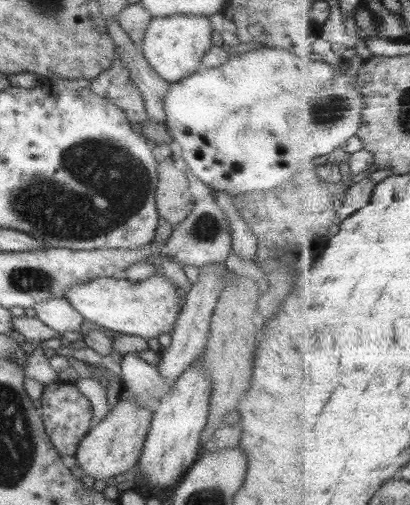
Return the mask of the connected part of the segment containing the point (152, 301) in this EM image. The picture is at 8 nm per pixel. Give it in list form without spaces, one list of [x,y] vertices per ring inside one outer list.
[[[158,272],[144,280],[130,282],[126,277],[93,277],[84,284],[72,286],[65,294],[68,303],[85,319],[104,329],[147,340],[161,333],[171,333],[181,310],[181,299],[174,283]]]

